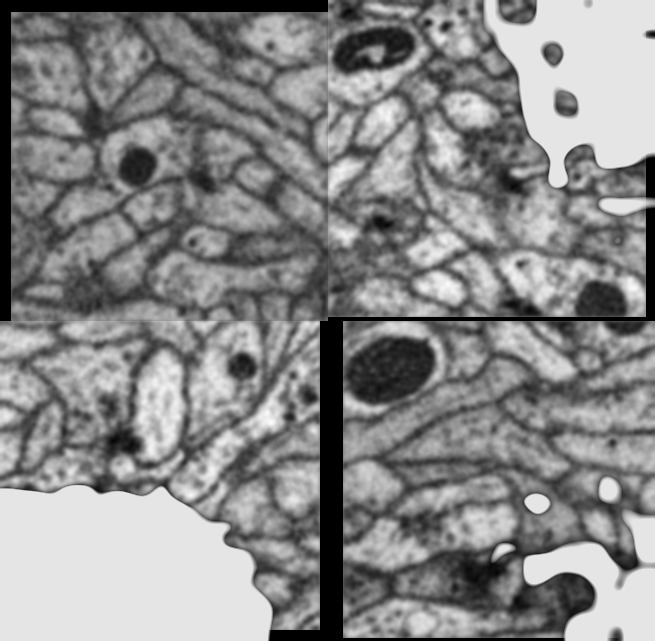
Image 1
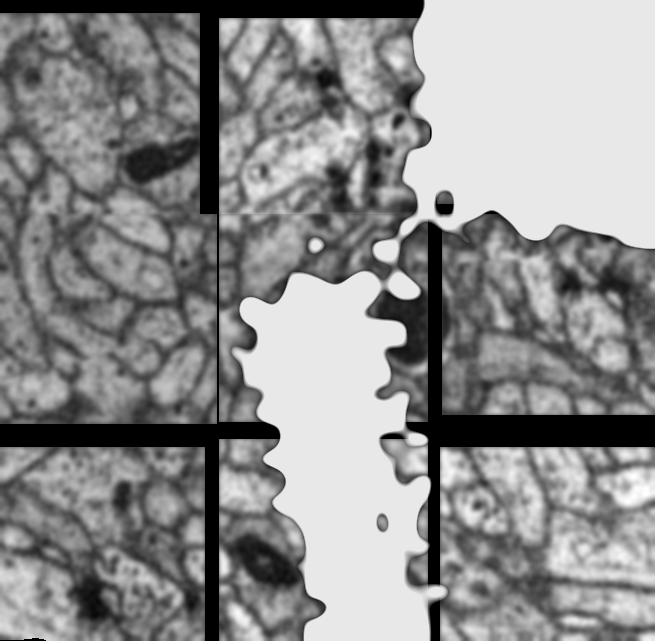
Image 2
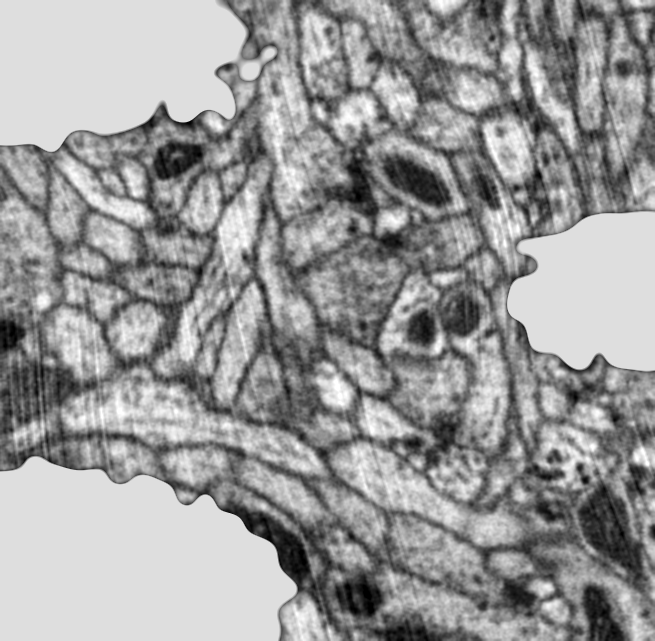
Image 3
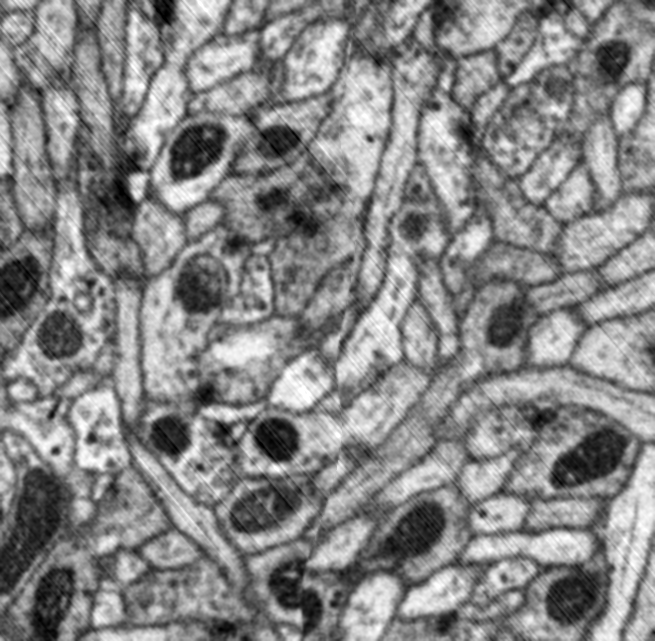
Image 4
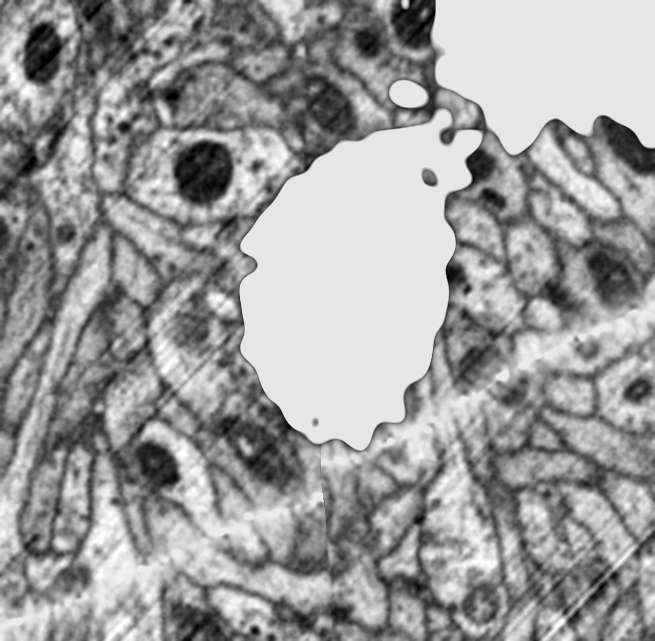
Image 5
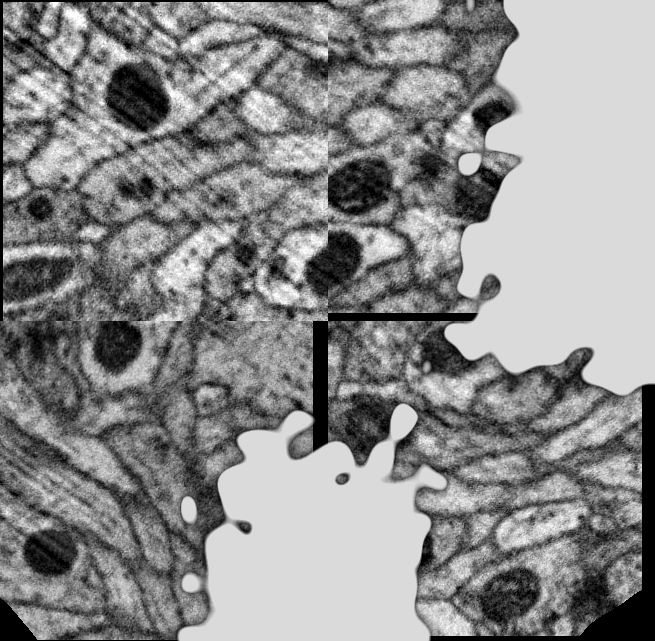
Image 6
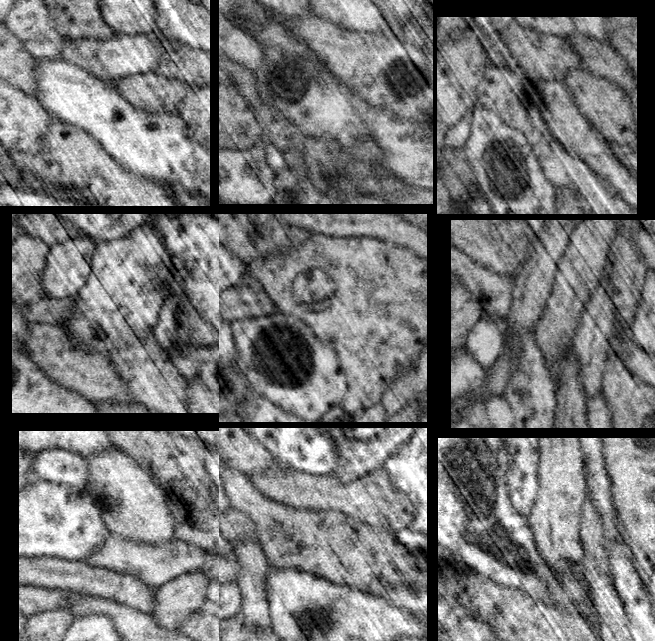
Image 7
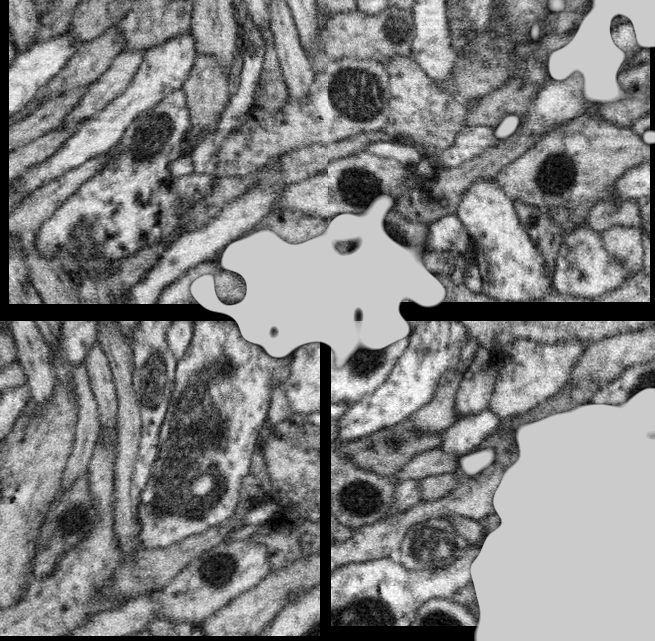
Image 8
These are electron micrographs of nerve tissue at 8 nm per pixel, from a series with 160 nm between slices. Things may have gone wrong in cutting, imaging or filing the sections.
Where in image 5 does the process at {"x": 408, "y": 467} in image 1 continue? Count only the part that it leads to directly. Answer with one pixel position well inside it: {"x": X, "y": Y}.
{"x": 170, "y": 407}

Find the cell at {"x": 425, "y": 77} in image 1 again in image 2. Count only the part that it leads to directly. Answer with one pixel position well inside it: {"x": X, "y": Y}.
{"x": 165, "y": 506}

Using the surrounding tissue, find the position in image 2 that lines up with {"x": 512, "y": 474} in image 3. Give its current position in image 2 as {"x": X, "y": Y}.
{"x": 526, "y": 498}

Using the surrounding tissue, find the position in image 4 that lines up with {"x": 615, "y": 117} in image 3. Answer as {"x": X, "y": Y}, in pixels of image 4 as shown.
{"x": 37, "y": 112}

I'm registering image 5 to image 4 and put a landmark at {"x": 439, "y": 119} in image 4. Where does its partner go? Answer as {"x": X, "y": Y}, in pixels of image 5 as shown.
{"x": 382, "y": 540}

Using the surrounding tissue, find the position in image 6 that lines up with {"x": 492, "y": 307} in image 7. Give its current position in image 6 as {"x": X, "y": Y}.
{"x": 217, "y": 424}

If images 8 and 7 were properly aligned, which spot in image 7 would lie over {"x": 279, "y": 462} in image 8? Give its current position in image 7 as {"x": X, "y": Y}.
{"x": 352, "y": 471}

